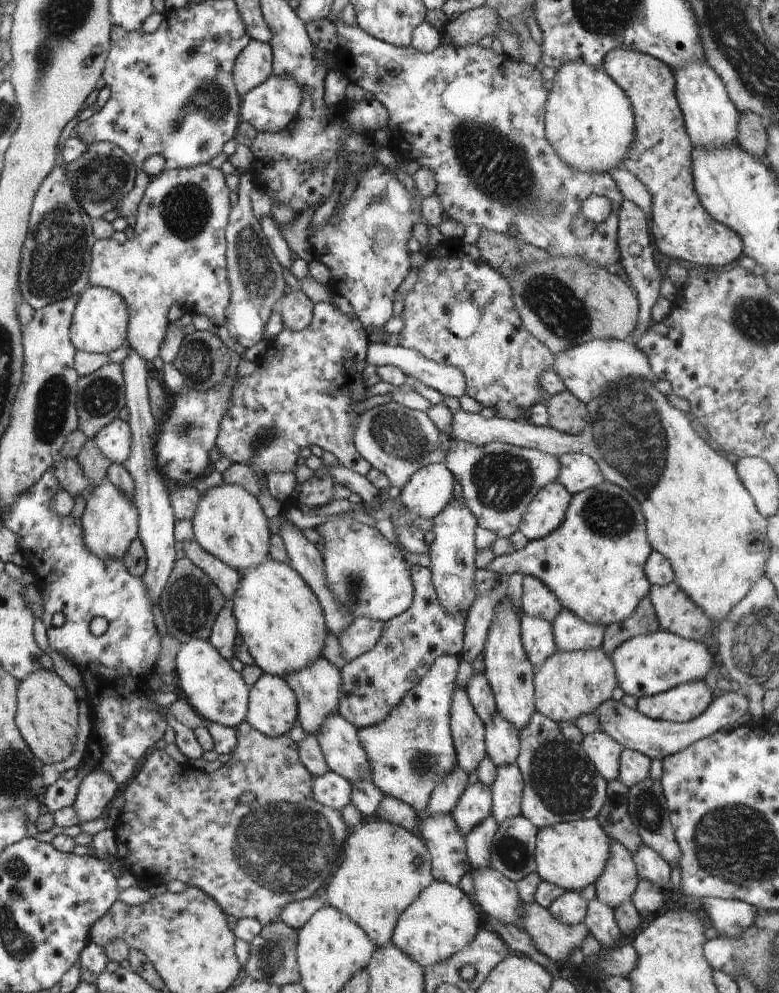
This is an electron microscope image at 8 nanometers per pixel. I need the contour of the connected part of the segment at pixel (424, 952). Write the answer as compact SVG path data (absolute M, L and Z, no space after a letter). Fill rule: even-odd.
M432 880L420 895L398 918L393 931L393 944L415 961L425 973L433 965L446 961L460 950L467 948L479 930L478 907L472 897L458 886Z

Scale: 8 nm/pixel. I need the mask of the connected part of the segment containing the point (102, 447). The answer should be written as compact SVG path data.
M115 419L93 439L100 453L112 463L124 463L131 452L131 429L127 422Z

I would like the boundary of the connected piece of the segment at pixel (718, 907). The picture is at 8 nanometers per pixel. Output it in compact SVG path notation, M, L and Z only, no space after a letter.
M702 898L704 910L710 915L713 927L720 935L740 937L744 930L755 925L759 911L746 902L735 899Z

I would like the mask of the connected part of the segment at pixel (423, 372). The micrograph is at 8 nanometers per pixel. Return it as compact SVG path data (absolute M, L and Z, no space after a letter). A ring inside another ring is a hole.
M371 343L366 361L372 366L393 365L406 376L413 375L425 386L456 399L466 395L467 385L462 371L451 365L437 364L405 347Z

